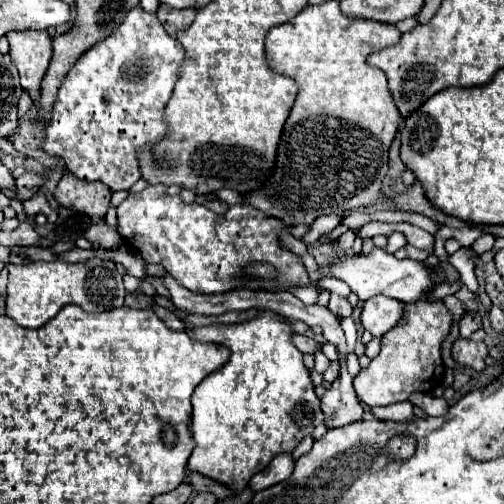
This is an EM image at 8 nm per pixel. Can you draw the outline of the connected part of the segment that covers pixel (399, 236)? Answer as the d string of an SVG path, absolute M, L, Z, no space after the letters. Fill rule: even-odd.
M392 232L390 236L386 236L388 238L388 244L386 244L386 252L388 254L394 254L396 250L400 250L400 248L404 248L408 242L406 242L406 236L402 234L402 232Z

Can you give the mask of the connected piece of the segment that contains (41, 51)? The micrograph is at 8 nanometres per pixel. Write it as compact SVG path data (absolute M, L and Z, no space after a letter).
M46 30L8 32L9 53L20 75L20 84L32 98L40 94L42 76L52 58L52 38Z

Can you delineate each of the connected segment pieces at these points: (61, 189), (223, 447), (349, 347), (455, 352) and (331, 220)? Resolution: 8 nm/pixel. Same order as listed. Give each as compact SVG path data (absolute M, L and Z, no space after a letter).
M64 170L62 180L56 186L54 198L60 206L88 214L94 222L100 222L110 206L112 192L102 182L84 182L70 170Z
M262 308L254 318L240 322L236 326L208 324L208 326L194 326L192 330L188 330L188 336L194 342L214 342L230 350L228 362L216 372L208 374L192 394L194 414L190 432L196 442L196 448L192 450L192 456L188 460L188 470L200 472L240 492L248 486L250 478L256 472L268 466L268 462L276 454L292 452L298 446L298 442L324 420L320 398L314 392L310 370L304 364L304 354L292 342L294 334L296 332L288 320L282 320L280 314Z
M344 318L344 320L340 320L340 324L342 324L342 330L344 330L344 334L346 334L346 354L344 354L344 360L348 358L348 354L354 350L354 344L356 344L356 324L354 324L354 320L352 318Z
M458 338L452 346L452 356L460 366L470 366L474 370L484 370L484 360L488 356L488 346L484 342Z
M326 214L326 216L316 218L316 222L312 224L310 232L302 238L302 242L304 242L304 244L316 242L322 234L328 234L328 232L332 232L336 226L340 226L340 224L342 224L342 220L344 220L344 216L342 216L342 214Z

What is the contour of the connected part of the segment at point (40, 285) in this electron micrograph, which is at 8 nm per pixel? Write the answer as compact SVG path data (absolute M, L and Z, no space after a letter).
M90 258L78 264L54 262L30 262L24 266L8 264L8 298L6 314L24 328L40 328L52 320L62 306L78 304L84 312L106 312L120 308L124 304L124 286L122 274L116 270L114 262Z

